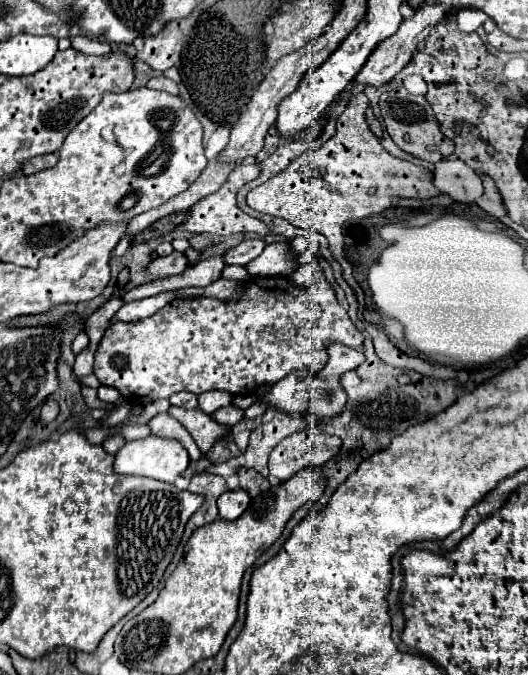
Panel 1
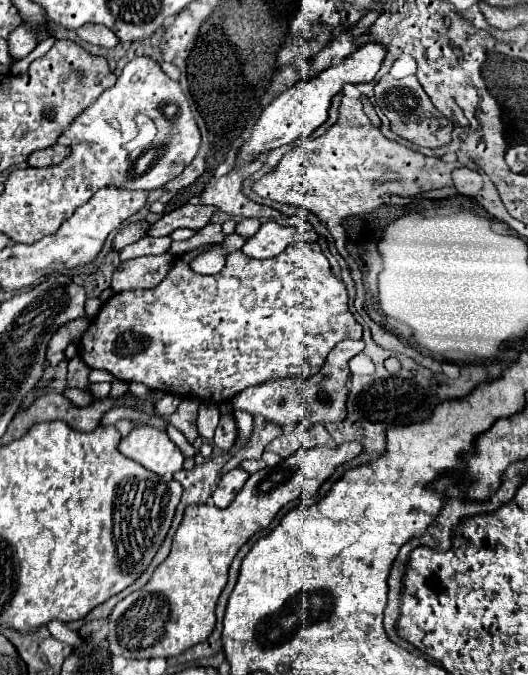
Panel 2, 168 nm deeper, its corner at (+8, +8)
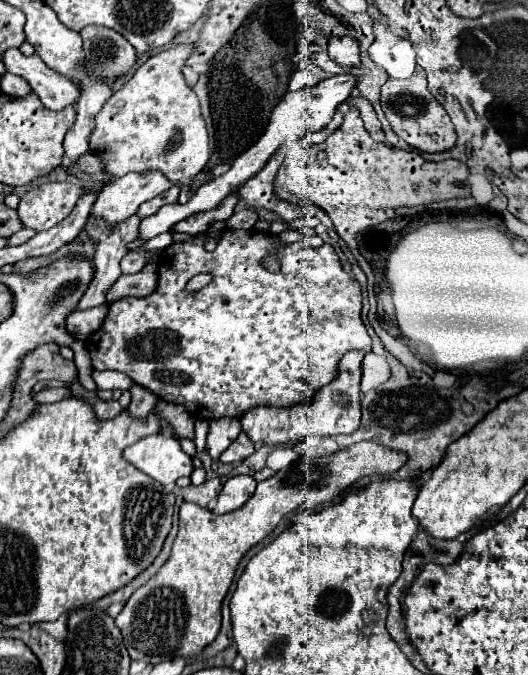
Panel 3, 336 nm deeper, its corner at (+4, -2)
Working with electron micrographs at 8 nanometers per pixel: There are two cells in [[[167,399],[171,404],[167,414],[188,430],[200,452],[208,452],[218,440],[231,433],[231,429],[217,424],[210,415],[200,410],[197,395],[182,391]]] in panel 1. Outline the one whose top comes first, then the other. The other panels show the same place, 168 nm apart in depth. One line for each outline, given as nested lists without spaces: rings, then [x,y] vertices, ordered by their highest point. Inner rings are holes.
[[[180,392],[173,394],[170,398],[167,398],[171,406],[177,406],[185,408],[186,410],[194,409],[199,407],[198,396],[190,392]]]
[[[171,406],[167,414],[178,420],[188,430],[202,453],[208,452],[218,440],[231,433],[231,429],[214,422],[210,415],[200,410],[200,407],[186,410],[185,408]]]

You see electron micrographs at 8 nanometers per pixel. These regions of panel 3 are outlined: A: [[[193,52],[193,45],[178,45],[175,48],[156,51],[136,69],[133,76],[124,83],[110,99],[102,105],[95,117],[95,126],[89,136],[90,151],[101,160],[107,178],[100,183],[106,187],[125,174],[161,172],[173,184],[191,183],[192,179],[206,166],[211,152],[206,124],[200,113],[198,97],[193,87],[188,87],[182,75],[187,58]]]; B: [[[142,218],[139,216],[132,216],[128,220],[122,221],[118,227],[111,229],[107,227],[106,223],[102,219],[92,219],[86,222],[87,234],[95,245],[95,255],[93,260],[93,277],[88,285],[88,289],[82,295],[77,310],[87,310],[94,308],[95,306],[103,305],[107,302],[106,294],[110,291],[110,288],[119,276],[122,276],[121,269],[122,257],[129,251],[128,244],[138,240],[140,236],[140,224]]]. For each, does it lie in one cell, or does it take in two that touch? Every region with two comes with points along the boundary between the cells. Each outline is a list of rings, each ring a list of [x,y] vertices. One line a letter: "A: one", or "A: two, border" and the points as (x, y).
A: one
B: one

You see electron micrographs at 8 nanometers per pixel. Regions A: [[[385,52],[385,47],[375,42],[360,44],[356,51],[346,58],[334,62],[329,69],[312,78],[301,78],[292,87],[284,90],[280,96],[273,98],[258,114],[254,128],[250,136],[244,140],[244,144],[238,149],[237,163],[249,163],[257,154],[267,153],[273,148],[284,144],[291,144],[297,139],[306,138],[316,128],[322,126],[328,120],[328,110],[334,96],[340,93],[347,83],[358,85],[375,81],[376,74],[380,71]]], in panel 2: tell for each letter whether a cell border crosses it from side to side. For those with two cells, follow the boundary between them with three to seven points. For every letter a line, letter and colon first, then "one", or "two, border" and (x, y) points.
A: one

